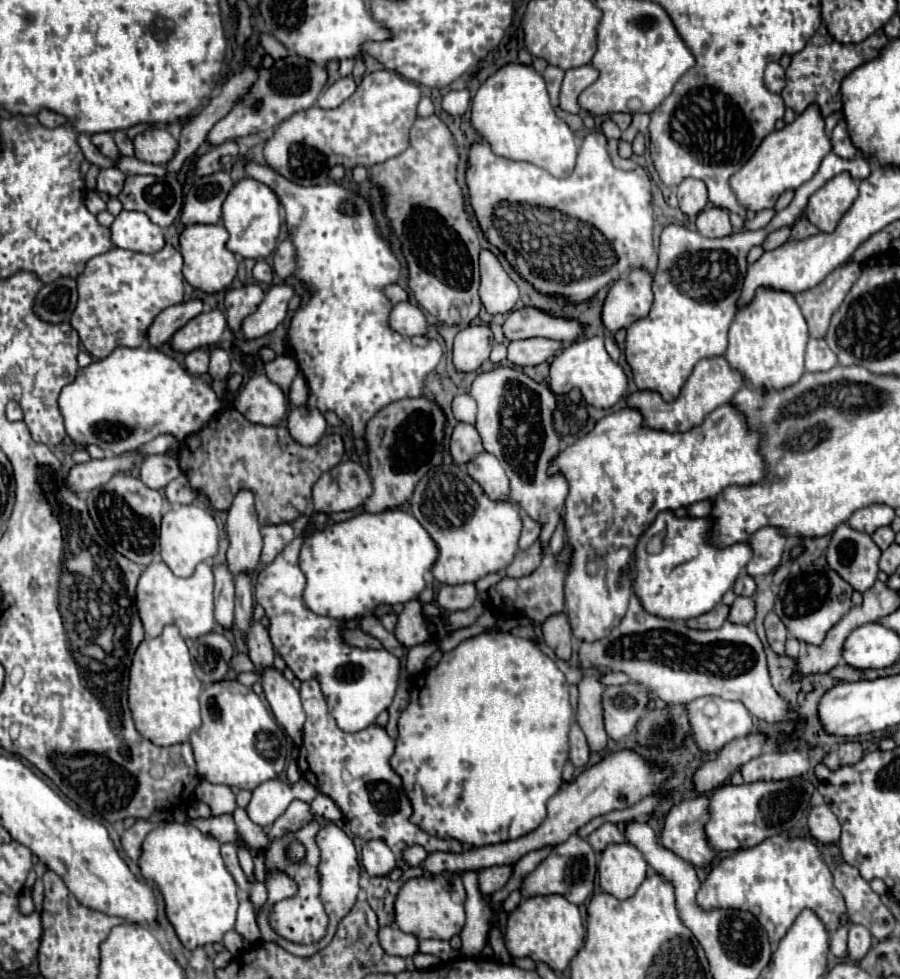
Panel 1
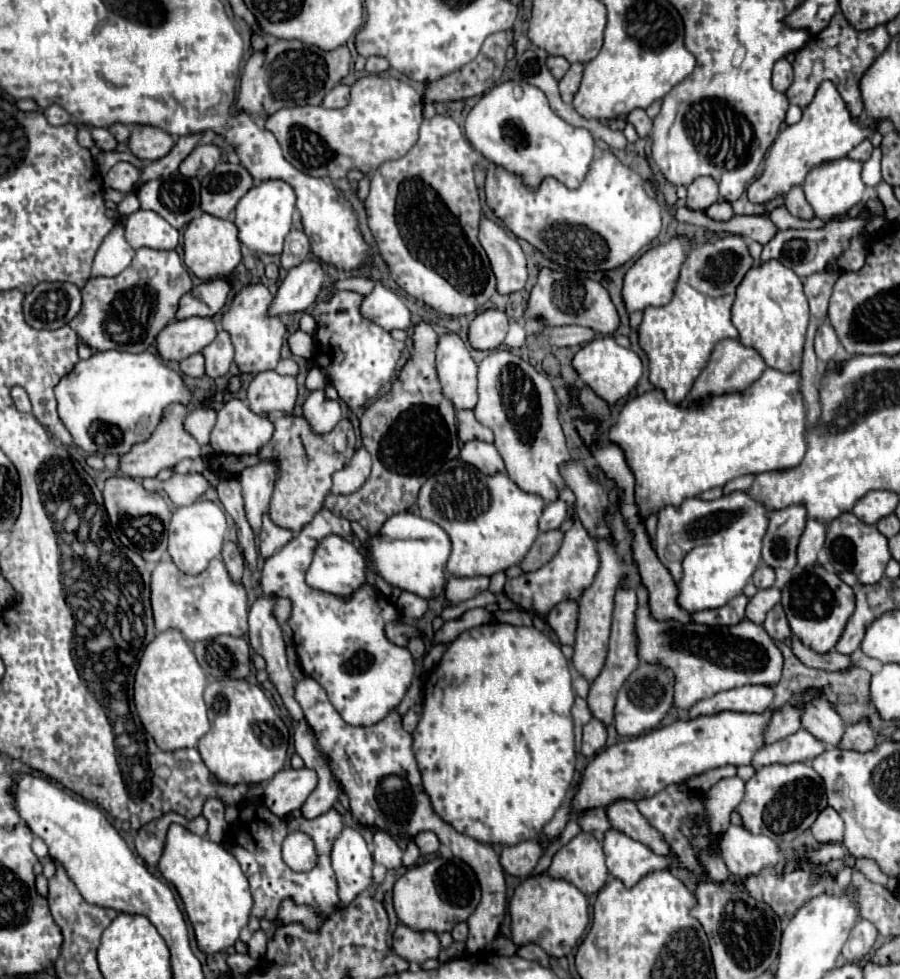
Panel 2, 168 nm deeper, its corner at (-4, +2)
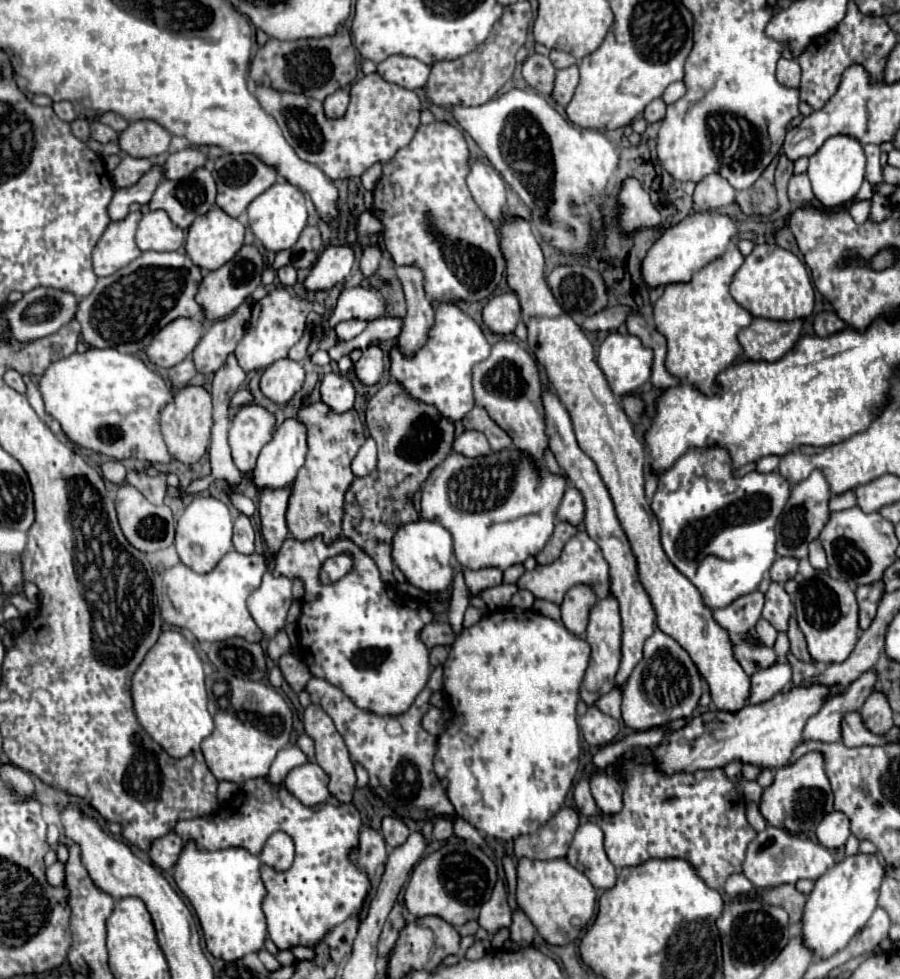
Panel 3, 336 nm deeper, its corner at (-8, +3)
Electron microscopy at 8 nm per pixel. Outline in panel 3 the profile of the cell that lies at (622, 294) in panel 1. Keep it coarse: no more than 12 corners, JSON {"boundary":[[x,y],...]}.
{"boundary":[[699,212],[643,258],[649,288],[687,284],[727,250],[735,222]]}

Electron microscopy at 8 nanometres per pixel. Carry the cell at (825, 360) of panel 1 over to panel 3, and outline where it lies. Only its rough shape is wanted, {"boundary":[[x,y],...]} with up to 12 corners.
{"boundary":[[833,312],[815,318],[815,334],[831,336],[845,328]]}

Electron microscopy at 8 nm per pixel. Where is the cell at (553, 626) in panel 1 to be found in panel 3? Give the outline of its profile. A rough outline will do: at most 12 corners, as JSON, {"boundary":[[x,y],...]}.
{"boundary":[[575,586],[561,604],[565,628],[583,636],[595,594]]}

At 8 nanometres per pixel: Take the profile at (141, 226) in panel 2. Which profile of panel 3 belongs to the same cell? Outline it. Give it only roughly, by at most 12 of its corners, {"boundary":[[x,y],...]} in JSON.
{"boundary":[[163,210],[147,212],[135,236],[139,250],[179,250],[185,232]]}

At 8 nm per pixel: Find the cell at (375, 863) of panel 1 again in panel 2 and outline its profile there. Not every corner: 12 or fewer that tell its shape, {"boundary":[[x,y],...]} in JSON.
{"boundary":[[389,833],[373,837],[373,859],[399,869],[403,851]]}

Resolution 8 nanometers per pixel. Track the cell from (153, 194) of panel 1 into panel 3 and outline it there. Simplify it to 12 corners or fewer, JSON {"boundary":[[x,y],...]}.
{"boundary":[[211,172],[163,180],[149,202],[183,230],[215,204]]}

